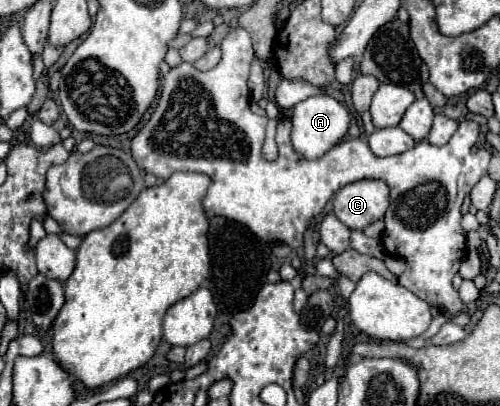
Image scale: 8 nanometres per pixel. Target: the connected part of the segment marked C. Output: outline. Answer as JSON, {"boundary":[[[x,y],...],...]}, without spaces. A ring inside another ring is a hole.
{"boundary":[[[359,180],[343,186],[333,198],[333,214],[349,228],[363,230],[383,218],[389,188],[381,180]]]}

